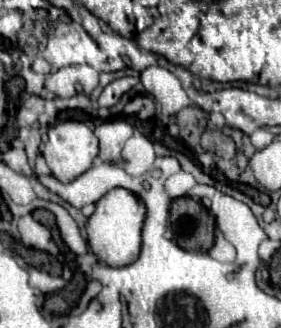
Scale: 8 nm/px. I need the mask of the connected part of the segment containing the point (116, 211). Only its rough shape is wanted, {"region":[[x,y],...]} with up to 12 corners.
{"region":[[108,191],[86,223],[92,253],[110,267],[140,255],[146,207]]}

